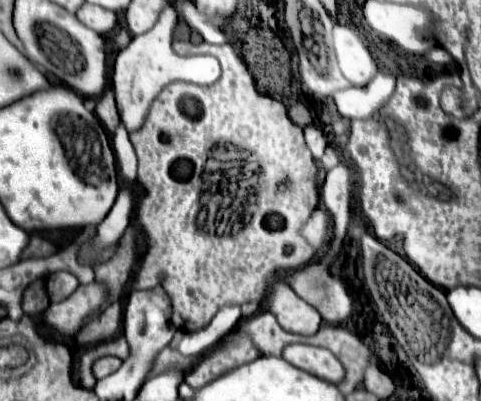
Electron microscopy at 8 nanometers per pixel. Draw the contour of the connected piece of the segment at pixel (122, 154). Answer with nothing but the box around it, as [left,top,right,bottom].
[113,122,137,186]

